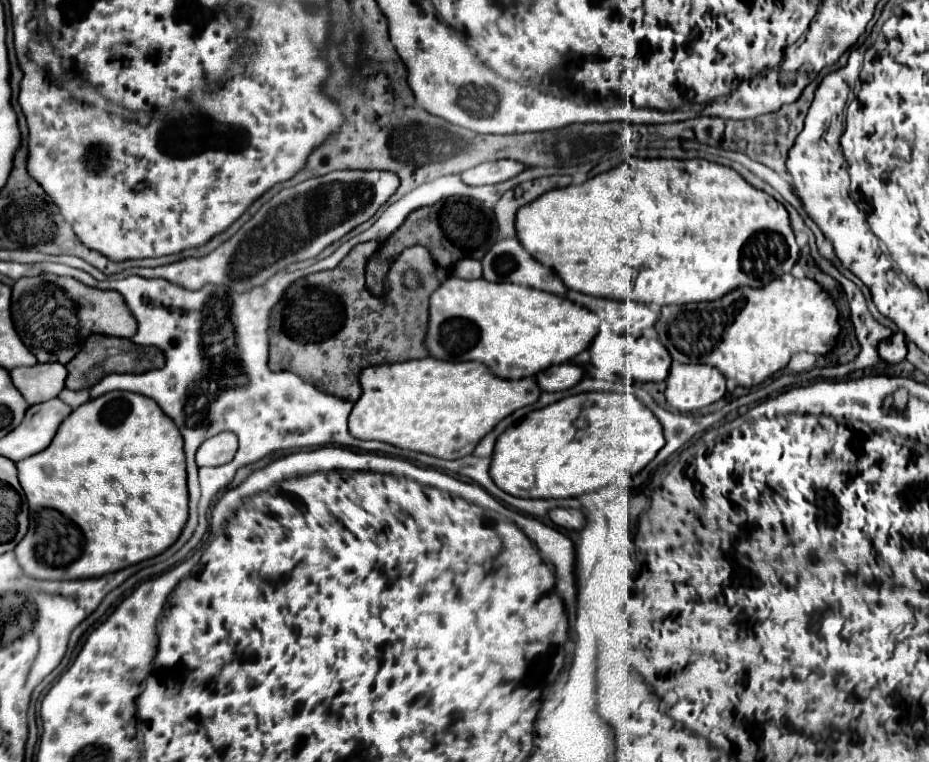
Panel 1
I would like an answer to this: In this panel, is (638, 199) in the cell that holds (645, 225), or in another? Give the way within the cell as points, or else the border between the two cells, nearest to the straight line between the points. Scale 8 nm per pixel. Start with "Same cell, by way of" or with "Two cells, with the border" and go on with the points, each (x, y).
Same cell, by way of (648, 214)

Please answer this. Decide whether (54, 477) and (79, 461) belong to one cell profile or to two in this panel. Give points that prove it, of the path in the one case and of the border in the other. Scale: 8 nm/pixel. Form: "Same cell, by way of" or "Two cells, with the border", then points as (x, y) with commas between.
Same cell, by way of (76, 458)

